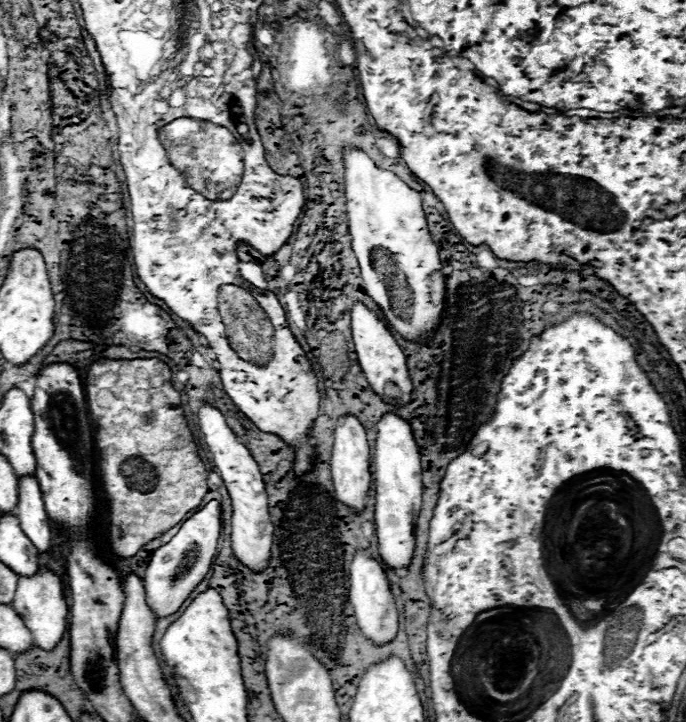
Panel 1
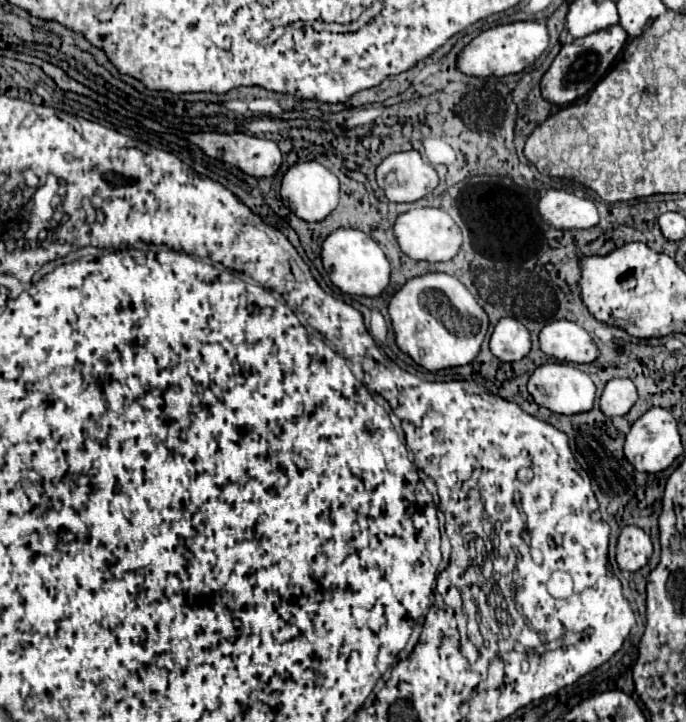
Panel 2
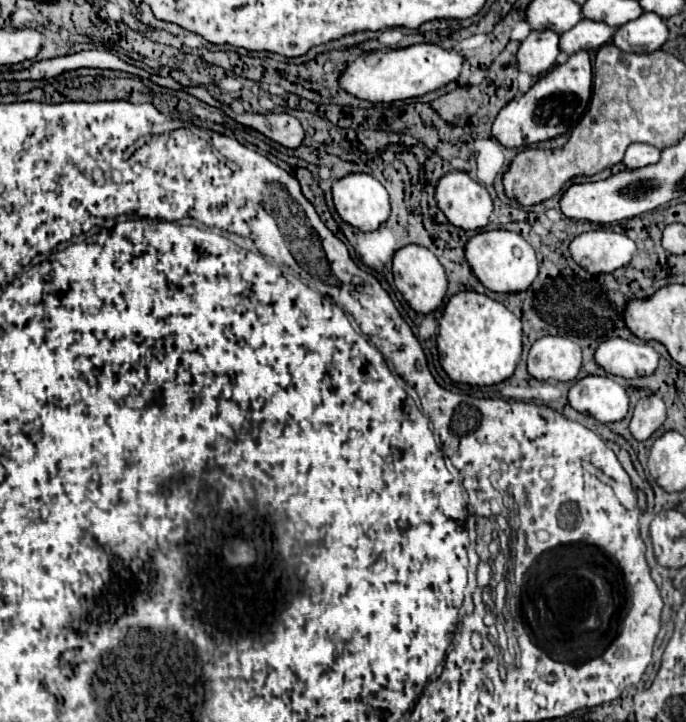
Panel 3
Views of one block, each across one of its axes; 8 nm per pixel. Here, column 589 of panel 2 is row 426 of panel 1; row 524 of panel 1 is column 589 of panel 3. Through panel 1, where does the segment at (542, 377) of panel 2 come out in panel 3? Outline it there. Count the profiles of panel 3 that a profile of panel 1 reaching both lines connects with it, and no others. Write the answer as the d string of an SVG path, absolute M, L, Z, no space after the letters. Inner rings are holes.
M586 376L568 392L570 406L598 422L618 422L628 414L626 388L608 376Z

